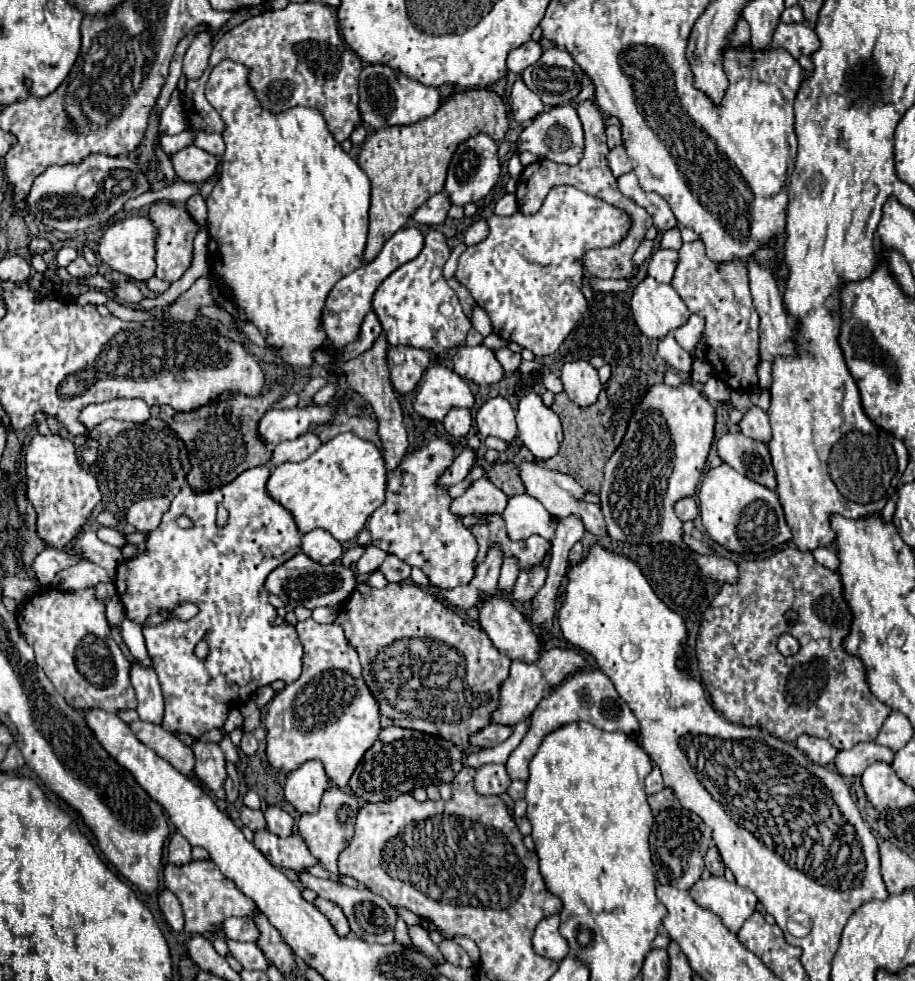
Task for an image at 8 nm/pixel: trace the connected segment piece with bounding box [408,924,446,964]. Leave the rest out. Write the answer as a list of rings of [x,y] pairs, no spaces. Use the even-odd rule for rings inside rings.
[[[410,926],[410,930],[408,930],[408,934],[410,934],[410,940],[412,940],[412,944],[420,950],[420,952],[424,952],[426,956],[430,956],[432,960],[436,960],[438,964],[444,964],[446,960],[444,960],[444,956],[440,954],[440,948],[438,948],[438,944],[434,944],[432,940],[430,940],[430,936],[428,936],[428,932],[422,928],[422,926]]]

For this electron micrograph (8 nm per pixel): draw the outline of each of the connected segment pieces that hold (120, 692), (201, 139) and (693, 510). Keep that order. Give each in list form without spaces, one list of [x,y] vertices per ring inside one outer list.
[[[90,586],[88,590],[68,590],[62,592],[58,588],[40,590],[32,594],[16,614],[18,628],[22,638],[34,648],[36,662],[46,672],[48,680],[54,684],[56,692],[76,710],[84,708],[100,708],[106,712],[118,712],[136,708],[136,694],[130,684],[130,662],[110,636],[110,624],[106,620],[106,604],[96,598],[96,588]]]
[[[196,132],[196,140],[194,144],[214,156],[222,156],[224,154],[224,140],[222,134],[208,134],[208,132]]]
[[[682,498],[680,502],[676,502],[676,516],[686,522],[686,520],[694,520],[698,516],[698,506],[694,498]]]

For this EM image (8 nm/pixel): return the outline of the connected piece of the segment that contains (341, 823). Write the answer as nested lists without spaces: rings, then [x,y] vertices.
[[[336,786],[328,788],[322,796],[322,804],[320,810],[316,814],[302,814],[298,820],[298,832],[304,838],[308,850],[318,858],[318,862],[322,864],[324,870],[330,870],[332,874],[340,876],[336,860],[340,856],[340,852],[348,846],[348,842],[352,840],[354,834],[354,820],[358,814],[358,798],[352,792],[340,790]]]

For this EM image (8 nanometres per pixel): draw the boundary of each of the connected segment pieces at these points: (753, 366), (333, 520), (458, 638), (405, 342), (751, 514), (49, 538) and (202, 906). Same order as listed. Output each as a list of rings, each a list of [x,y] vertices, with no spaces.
[[[702,240],[688,242],[678,250],[678,266],[672,276],[672,288],[686,302],[690,312],[700,314],[706,320],[704,338],[706,338],[706,360],[710,362],[716,376],[740,374],[748,378],[718,378],[730,390],[748,392],[758,386],[758,312],[752,304],[750,286],[748,286],[748,270],[744,262],[730,264],[714,264],[706,252]]]
[[[344,432],[344,434],[334,436],[330,442],[322,444],[304,462],[296,462],[296,464],[286,462],[286,464],[276,466],[268,478],[266,490],[272,500],[280,502],[292,514],[292,518],[296,518],[296,528],[302,534],[316,530],[316,528],[322,528],[322,530],[328,530],[338,542],[348,542],[358,536],[358,532],[364,528],[370,514],[378,506],[384,504],[384,494],[386,494],[384,458],[372,442],[362,440],[362,438],[354,436],[352,432]]]
[[[360,582],[334,622],[344,628],[348,644],[358,652],[362,678],[368,682],[368,688],[380,706],[380,714],[390,718],[396,726],[438,734],[456,746],[466,748],[468,738],[490,724],[490,716],[498,706],[496,690],[500,700],[500,686],[510,674],[512,660],[496,650],[484,630],[464,622],[438,596],[406,582],[388,584],[382,590]]]
[[[430,230],[424,236],[422,252],[394,270],[376,290],[372,308],[378,314],[382,328],[392,346],[412,346],[430,350],[436,358],[446,358],[446,354],[466,342],[466,334],[472,328],[470,318],[462,312],[456,292],[446,284],[442,268],[450,256],[446,238],[438,230]]]
[[[728,464],[710,468],[704,474],[698,490],[698,500],[700,500],[702,524],[708,536],[714,542],[728,548],[730,552],[740,552],[746,556],[762,556],[772,552],[776,546],[792,540],[778,494],[738,474]]]
[[[62,436],[32,438],[26,450],[26,484],[28,502],[36,510],[36,532],[52,548],[64,548],[74,542],[94,506],[102,500],[96,474],[80,466],[74,444]]]
[[[192,860],[188,864],[164,864],[162,880],[168,890],[176,894],[184,910],[184,932],[186,934],[208,934],[218,932],[230,916],[250,916],[254,912],[254,902],[244,896],[236,884],[226,878],[212,860]]]

